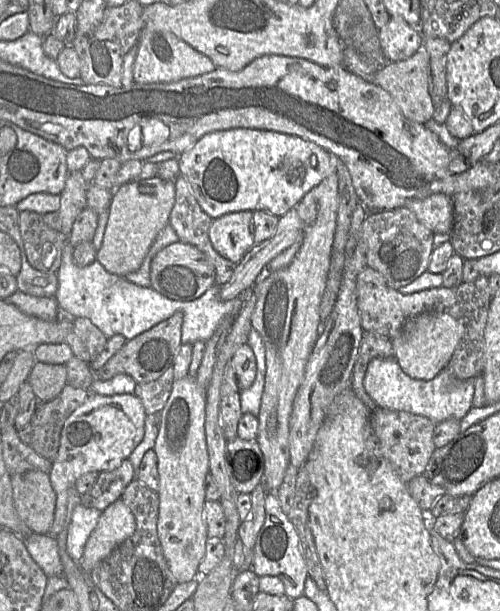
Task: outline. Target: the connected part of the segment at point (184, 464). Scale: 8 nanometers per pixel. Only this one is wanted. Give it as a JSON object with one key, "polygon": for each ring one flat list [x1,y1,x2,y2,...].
{"polygon":[[189,375,174,380,171,394,160,412,154,451,159,475,158,538,169,570,178,584,197,577,208,541,204,516,205,478,209,457,205,436,206,389]]}

